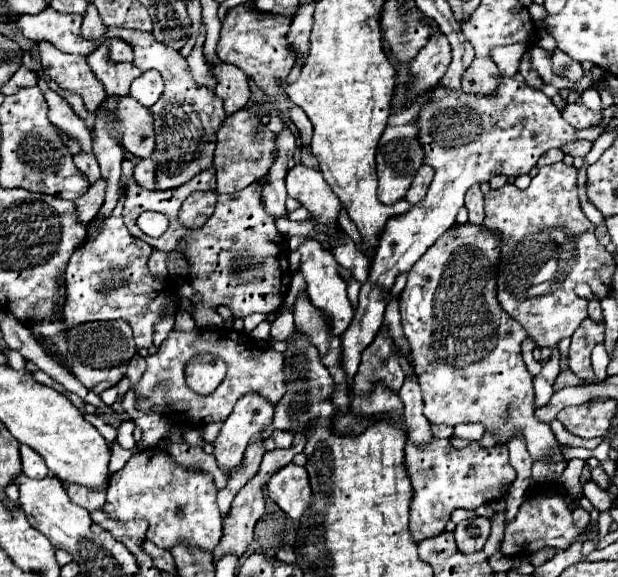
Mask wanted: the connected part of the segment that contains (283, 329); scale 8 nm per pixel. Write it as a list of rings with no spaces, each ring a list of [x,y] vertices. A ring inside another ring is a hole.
[[[283,305],[283,307],[277,311],[277,317],[275,317],[273,325],[271,325],[271,337],[283,341],[283,339],[287,339],[287,337],[291,335],[291,331],[293,331],[293,315],[291,315],[291,311]]]

